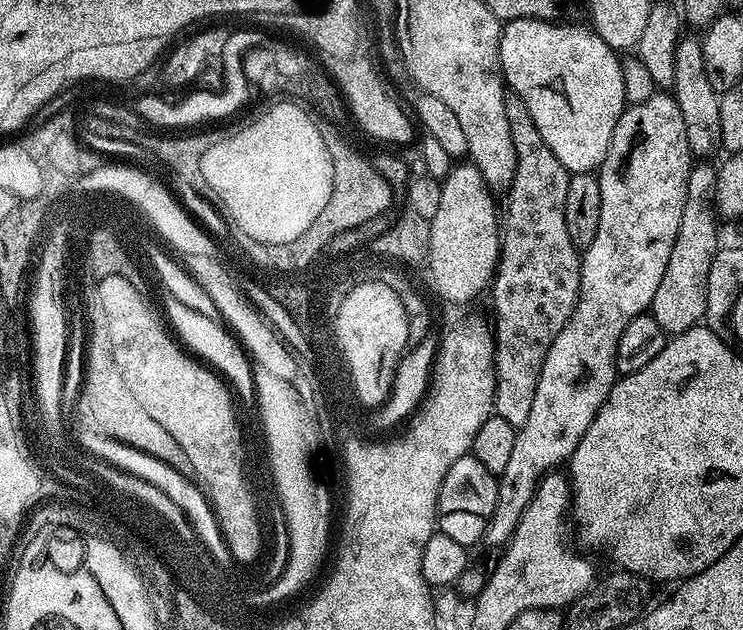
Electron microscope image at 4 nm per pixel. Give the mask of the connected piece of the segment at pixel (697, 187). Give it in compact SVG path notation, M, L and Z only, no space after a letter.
M697 163L688 171L688 197L682 210L682 223L678 226L678 238L674 238L674 250L670 250L666 274L662 274L662 283L652 299L650 315L666 334L685 332L697 327L704 320L710 266L718 251L716 222L710 211L710 197L716 190L717 169L708 164L711 163Z

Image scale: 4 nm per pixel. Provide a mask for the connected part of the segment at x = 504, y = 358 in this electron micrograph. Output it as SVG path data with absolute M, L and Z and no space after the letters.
M515 94L504 97L506 122L510 122L510 139L514 141L516 155L516 173L512 186L507 191L508 217L502 220L502 239L500 241L500 262L496 265L496 275L490 285L492 304L496 307L494 339L496 342L496 403L495 415L506 418L510 426L519 430L534 406L534 390L538 390L538 378L542 374L542 362L558 338L562 326L570 318L580 293L581 253L570 242L570 233L566 231L566 190L570 175L566 166L558 162L558 154L546 146L546 138L538 134L526 102Z

